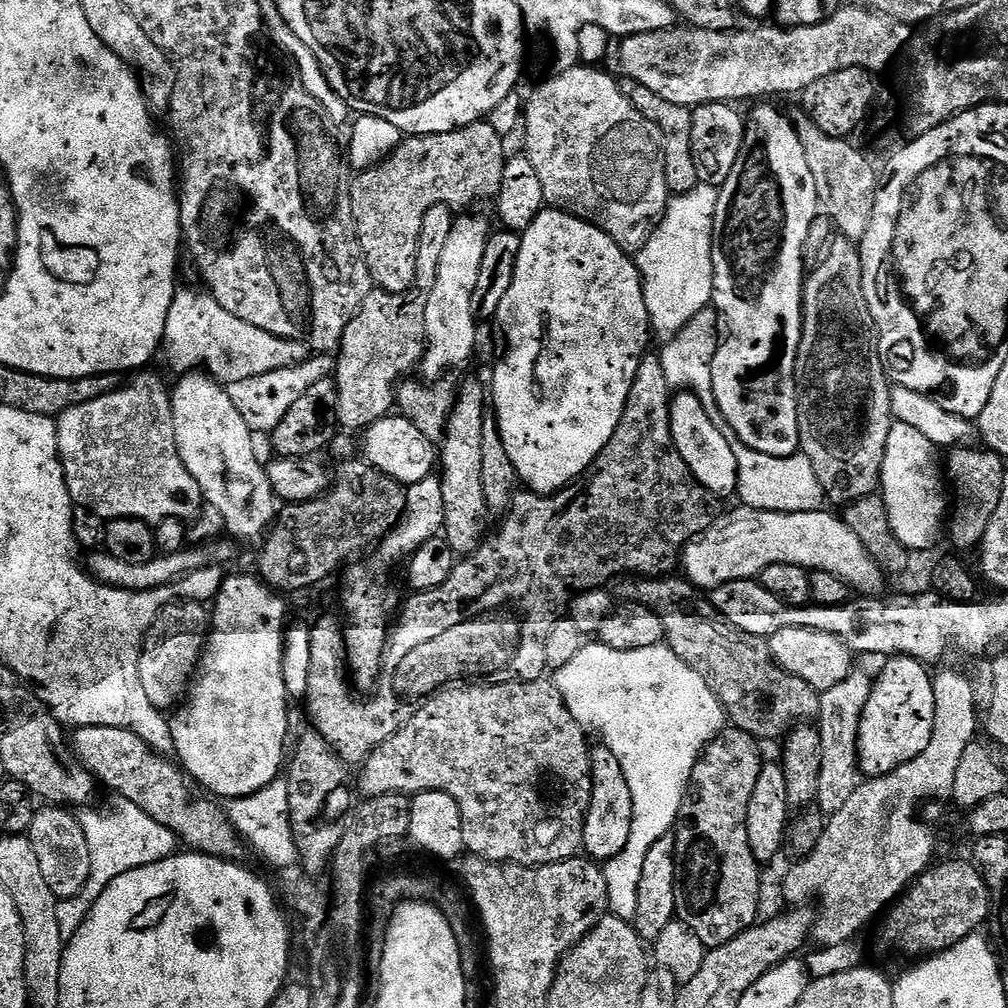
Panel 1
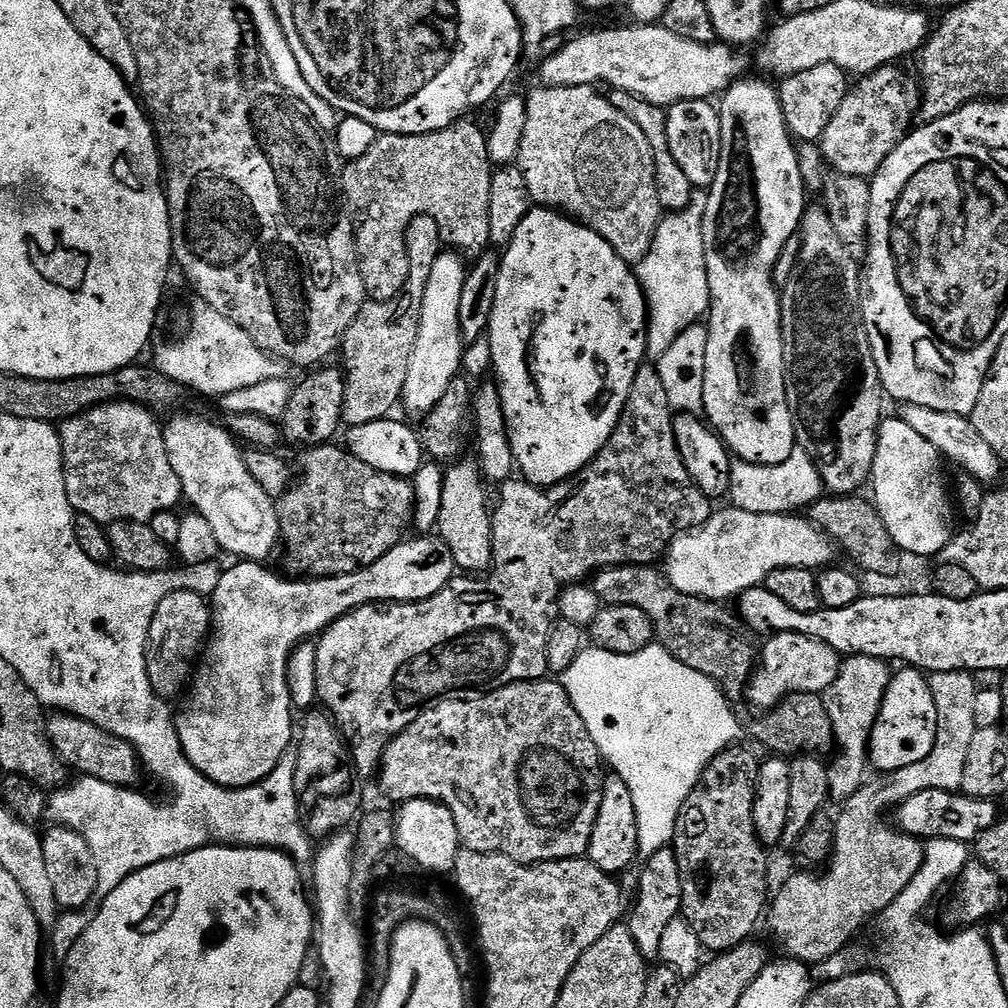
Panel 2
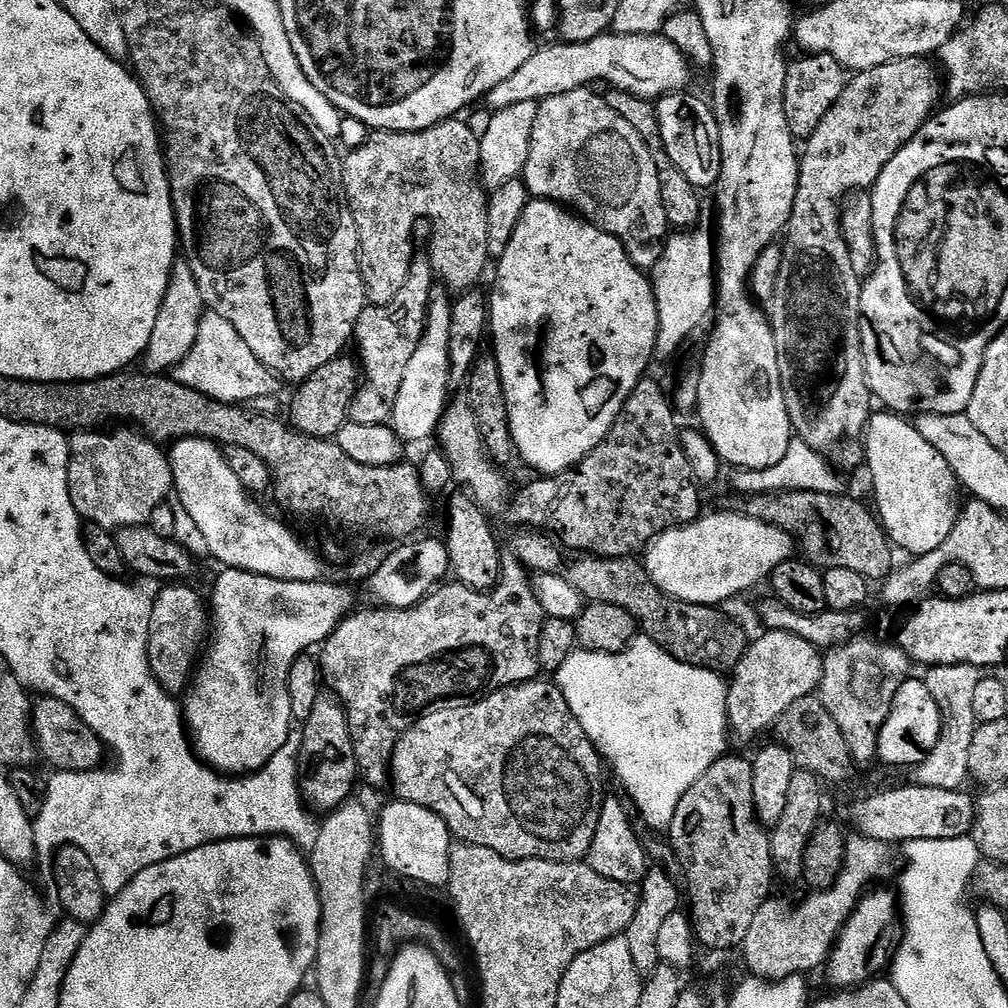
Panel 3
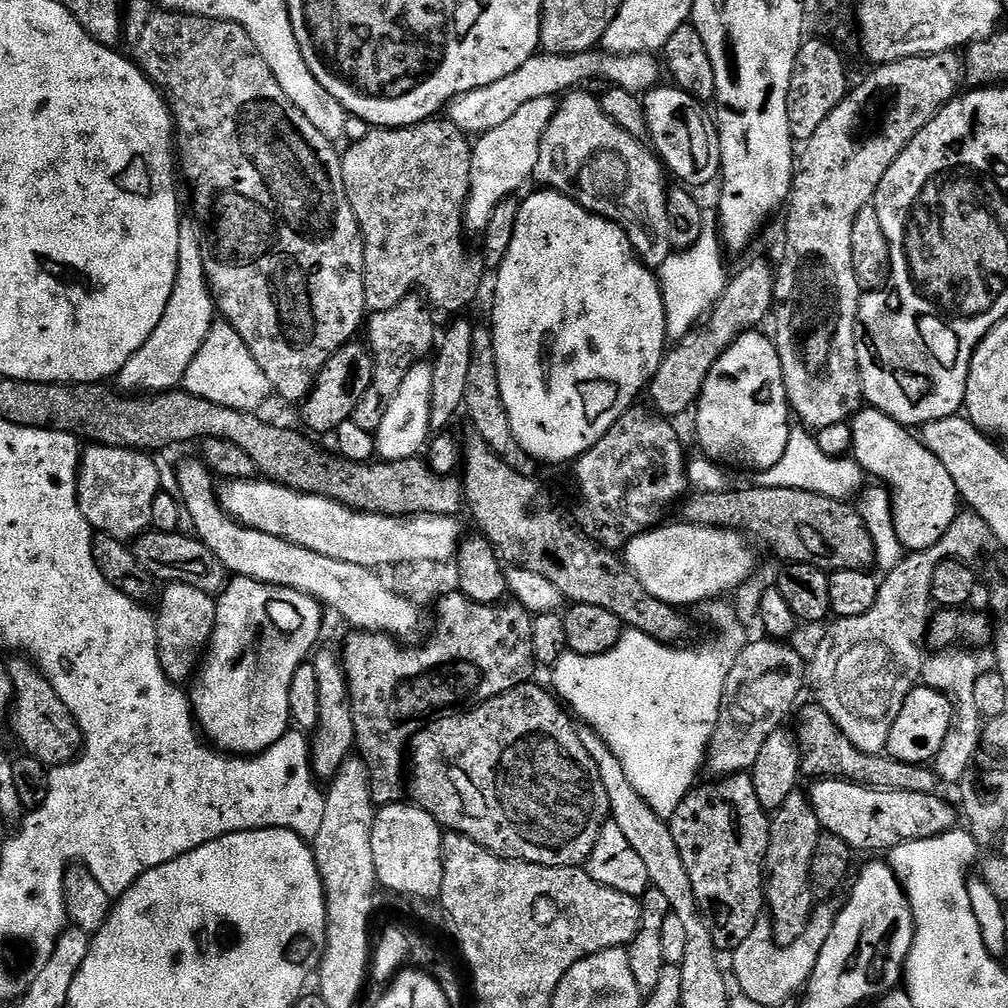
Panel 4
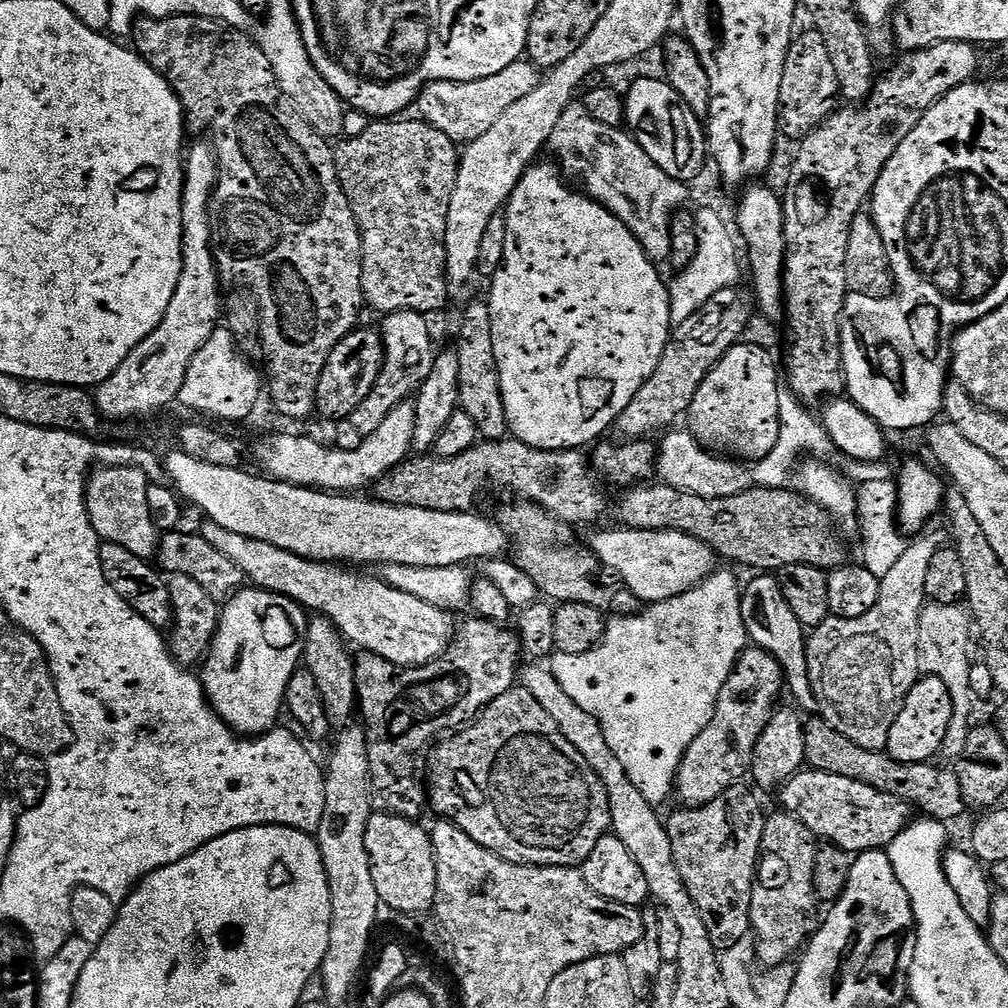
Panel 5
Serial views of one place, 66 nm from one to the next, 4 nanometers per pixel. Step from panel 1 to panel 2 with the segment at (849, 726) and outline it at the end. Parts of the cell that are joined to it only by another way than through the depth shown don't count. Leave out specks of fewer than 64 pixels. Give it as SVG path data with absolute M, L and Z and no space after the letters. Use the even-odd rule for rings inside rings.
M849 656L841 663L838 678L834 678L832 685L822 694L826 714L830 714L834 753L836 752L836 757L828 764L828 795L833 801L848 800L869 779L868 743L894 675L893 669L888 668L891 667L887 660Z

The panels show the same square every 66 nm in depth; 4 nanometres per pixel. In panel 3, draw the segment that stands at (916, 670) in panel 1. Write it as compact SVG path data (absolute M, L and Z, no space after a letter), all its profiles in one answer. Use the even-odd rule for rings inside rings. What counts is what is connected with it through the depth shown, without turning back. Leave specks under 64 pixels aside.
M909 678L898 690L892 709L890 710L882 730L878 734L879 763L893 764L896 768L904 768L921 764L938 746L938 738L942 734L942 718L938 710L938 702L934 702L934 694L926 690L923 679Z

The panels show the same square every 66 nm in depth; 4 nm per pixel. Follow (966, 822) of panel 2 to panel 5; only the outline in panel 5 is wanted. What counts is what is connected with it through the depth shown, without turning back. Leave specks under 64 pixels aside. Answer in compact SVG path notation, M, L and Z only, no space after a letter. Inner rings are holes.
M801 770L783 784L779 789L778 795L780 795L779 807L783 809L783 811L790 812L792 815L798 817L798 819L800 819L800 821L808 827L816 837L823 838L827 843L836 844L842 850L846 850L853 854L887 849L888 845L894 842L894 838L898 838L898 834L902 834L902 830L906 830L908 825L913 823L914 820L914 815L912 816L914 808L912 805L908 804L907 801L902 798L896 798L894 794L886 794L882 790L874 790L874 786L866 786L866 782L854 782L854 778L842 778L842 774L826 774L825 772Z

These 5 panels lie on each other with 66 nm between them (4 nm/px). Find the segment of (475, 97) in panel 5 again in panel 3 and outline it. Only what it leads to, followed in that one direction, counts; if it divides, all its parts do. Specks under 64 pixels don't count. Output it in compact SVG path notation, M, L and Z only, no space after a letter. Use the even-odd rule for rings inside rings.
M605 34L590 42L570 44L559 42L549 48L537 47L532 56L506 82L498 82L486 97L489 109L499 110L506 106L516 106L518 102L539 102L554 94L566 94L585 86L596 86L601 80L617 92L629 92L643 100L659 101L671 92L683 92L692 80L693 65L674 42L662 34L643 36L642 34Z

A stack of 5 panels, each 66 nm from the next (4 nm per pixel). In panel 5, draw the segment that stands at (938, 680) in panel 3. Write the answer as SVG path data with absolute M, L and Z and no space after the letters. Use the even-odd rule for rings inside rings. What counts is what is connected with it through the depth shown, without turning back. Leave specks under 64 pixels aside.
M933 602L925 603L920 611L920 667L927 675L937 676L946 682L952 698L952 718L944 739L943 755L960 758L968 751L968 733L972 720L972 687L970 686L970 670L974 663L972 652L972 632L974 621L971 611L963 603L944 605Z

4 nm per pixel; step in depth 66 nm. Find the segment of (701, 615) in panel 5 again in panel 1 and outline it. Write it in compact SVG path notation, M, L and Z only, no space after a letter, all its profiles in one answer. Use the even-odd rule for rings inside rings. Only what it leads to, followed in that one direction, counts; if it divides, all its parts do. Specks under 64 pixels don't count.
M601 642L585 643L584 648L578 650L578 654L574 659L562 670L555 672L554 683L562 694L570 714L574 714L576 721L583 724L585 729L592 731L593 728L604 739L601 740L603 747L611 750L614 758L618 758L618 762L622 766L622 774L626 774L626 782L630 786L630 798L634 802L634 818L630 826L630 838L626 842L622 854L618 854L614 859L607 861L603 865L603 869L606 886L608 887L608 907L611 915L632 922L635 921L636 911L638 910L638 882L642 882L642 862L646 862L646 854L650 850L650 846L654 846L660 838L669 835L675 829L676 819L680 816L680 808L684 805L686 793L692 782L692 771L696 761L700 759L700 755L704 752L704 747L707 744L711 744L726 727L724 708L718 702L718 698L714 698L710 686L706 686L706 682L702 682L702 678L698 678L698 674L694 674L694 670L690 670L690 666L686 666L686 662L682 662L682 658L678 658L678 654L674 654L671 648L663 643L640 650L616 650Z

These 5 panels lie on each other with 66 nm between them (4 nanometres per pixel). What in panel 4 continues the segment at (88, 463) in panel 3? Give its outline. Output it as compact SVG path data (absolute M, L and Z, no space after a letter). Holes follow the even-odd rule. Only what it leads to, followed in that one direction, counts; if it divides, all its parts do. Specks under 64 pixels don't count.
M92 444L83 449L80 473L76 476L76 497L86 522L96 532L105 532L125 542L152 528L154 498L162 492L160 468L147 452Z

